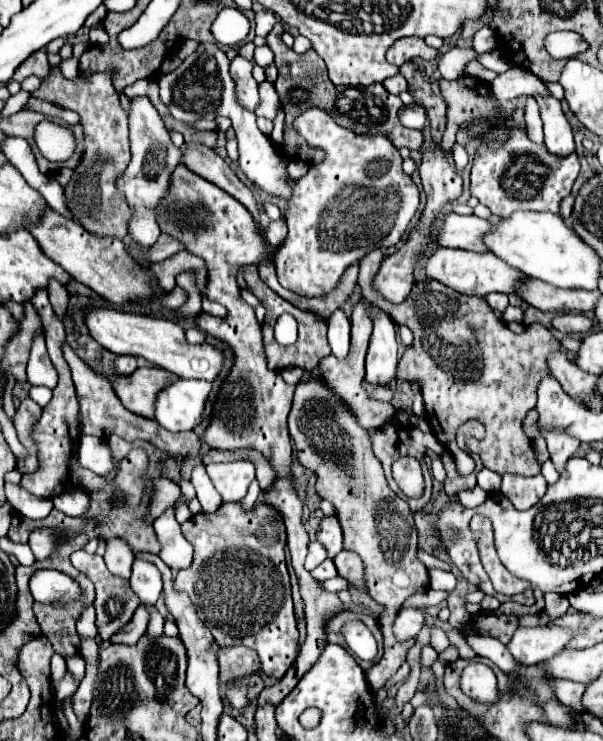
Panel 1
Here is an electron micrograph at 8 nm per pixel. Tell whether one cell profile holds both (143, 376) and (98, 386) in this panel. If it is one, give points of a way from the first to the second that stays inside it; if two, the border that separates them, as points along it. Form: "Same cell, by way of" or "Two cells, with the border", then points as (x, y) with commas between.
Two cells, with the border (108, 377), (114, 393), (126, 406), (126, 409), (129, 409), (136, 415), (153, 419)

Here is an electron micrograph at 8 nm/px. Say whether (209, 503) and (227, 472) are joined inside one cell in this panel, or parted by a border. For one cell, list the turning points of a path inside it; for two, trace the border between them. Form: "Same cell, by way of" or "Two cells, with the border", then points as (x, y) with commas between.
Two cells, with the border (205, 463), (206, 471), (216, 491), (221, 495), (223, 502)

